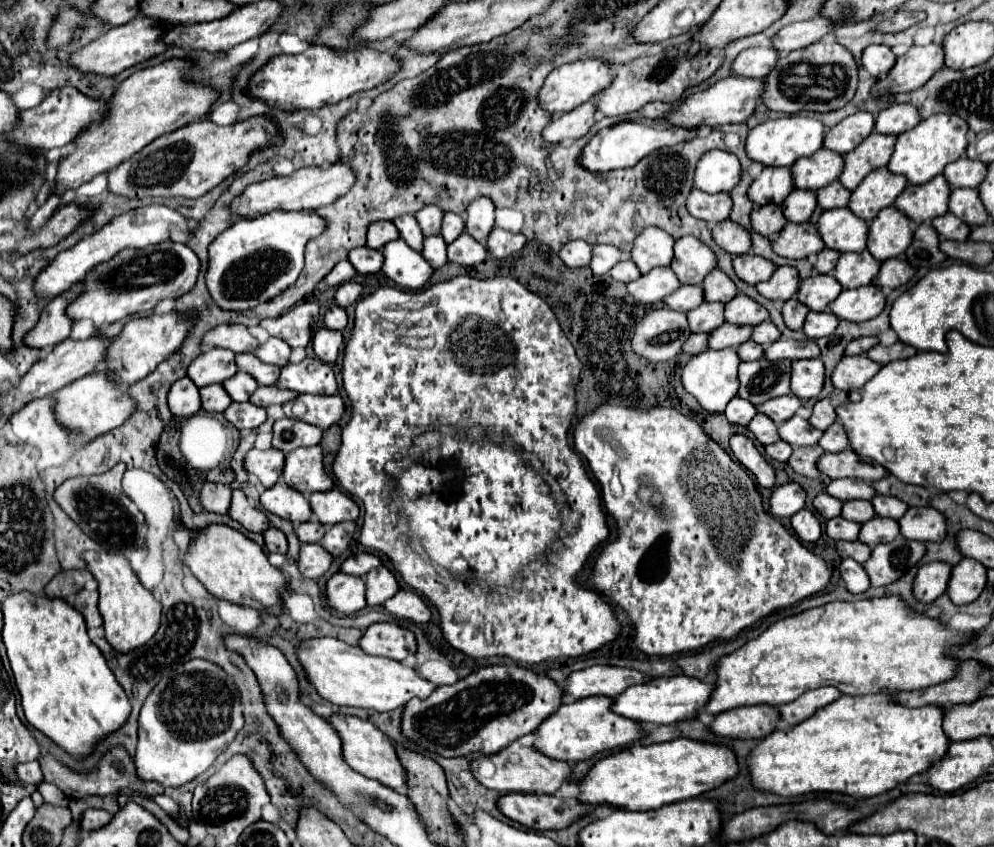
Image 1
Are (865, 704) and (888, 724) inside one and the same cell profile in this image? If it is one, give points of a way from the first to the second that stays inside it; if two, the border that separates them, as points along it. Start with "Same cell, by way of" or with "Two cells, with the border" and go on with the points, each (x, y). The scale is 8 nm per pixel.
Same cell, by way of (884, 716)

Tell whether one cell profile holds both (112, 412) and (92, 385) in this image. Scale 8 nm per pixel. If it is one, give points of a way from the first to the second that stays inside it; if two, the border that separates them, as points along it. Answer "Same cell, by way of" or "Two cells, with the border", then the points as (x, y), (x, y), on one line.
Same cell, by way of (105, 399)

